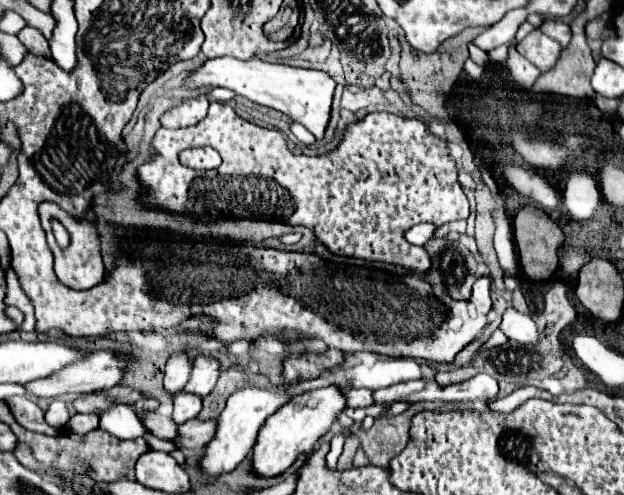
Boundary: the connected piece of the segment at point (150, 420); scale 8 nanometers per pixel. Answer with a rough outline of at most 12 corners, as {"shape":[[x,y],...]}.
{"shape":[[143,412],[137,418],[151,434],[171,440],[177,424],[159,412]]}

